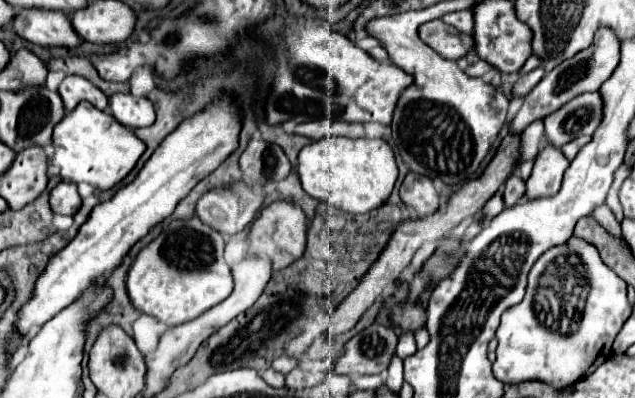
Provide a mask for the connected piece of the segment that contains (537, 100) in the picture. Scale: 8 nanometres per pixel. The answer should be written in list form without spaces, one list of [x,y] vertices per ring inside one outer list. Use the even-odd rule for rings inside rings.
[[[599,28],[595,32],[593,44],[587,50],[581,50],[579,54],[575,54],[569,60],[563,60],[555,70],[551,70],[549,74],[545,74],[543,80],[525,96],[523,106],[519,108],[517,116],[511,122],[511,130],[513,132],[521,132],[533,120],[545,118],[553,110],[559,110],[571,98],[575,98],[575,96],[579,96],[583,92],[595,92],[595,90],[599,90],[601,84],[613,74],[613,70],[617,68],[617,64],[619,64],[619,38],[617,38],[615,30],[611,30],[611,28]]]

